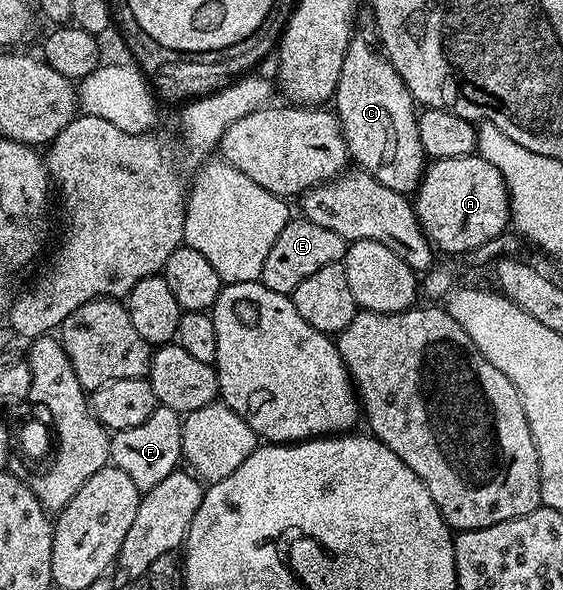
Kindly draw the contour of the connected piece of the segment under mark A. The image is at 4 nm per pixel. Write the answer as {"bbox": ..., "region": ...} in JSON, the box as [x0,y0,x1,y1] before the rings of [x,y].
{"bbox":[412,155,512,255],"region":[[[477,155],[431,160],[413,194],[412,204],[426,238],[439,254],[465,255],[476,247],[484,247],[484,243],[507,232],[506,224],[512,221],[510,193],[502,172]]]}

